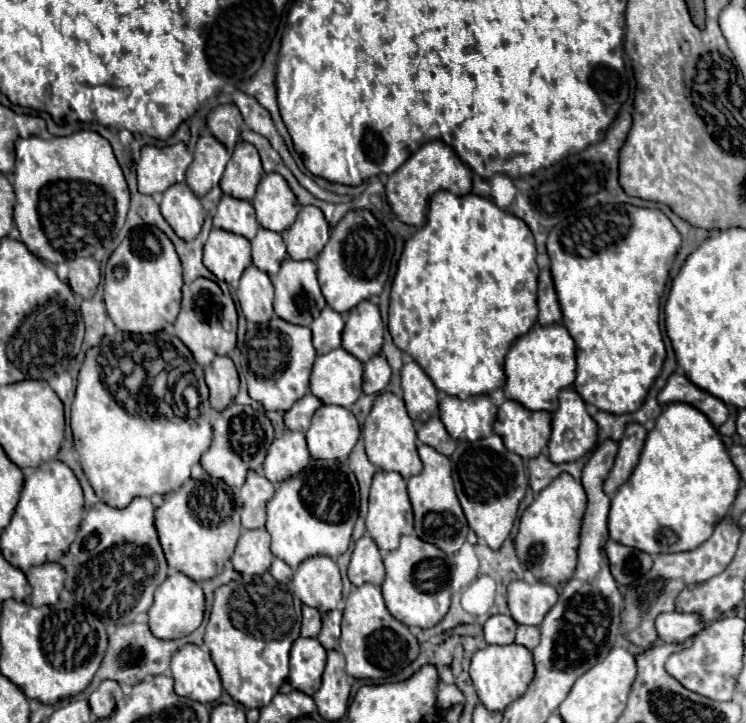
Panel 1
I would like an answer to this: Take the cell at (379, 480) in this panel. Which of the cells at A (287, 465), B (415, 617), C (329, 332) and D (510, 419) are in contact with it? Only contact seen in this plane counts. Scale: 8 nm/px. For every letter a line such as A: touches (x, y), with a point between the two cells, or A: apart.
A: apart
B: touches (398, 543)
C: apart
D: apart

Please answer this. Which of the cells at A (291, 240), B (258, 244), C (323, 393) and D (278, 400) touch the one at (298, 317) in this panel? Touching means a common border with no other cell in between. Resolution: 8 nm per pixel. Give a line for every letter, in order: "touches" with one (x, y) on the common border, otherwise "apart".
A: touches (300, 260)
B: touches (279, 267)
C: apart
D: touches (291, 323)

